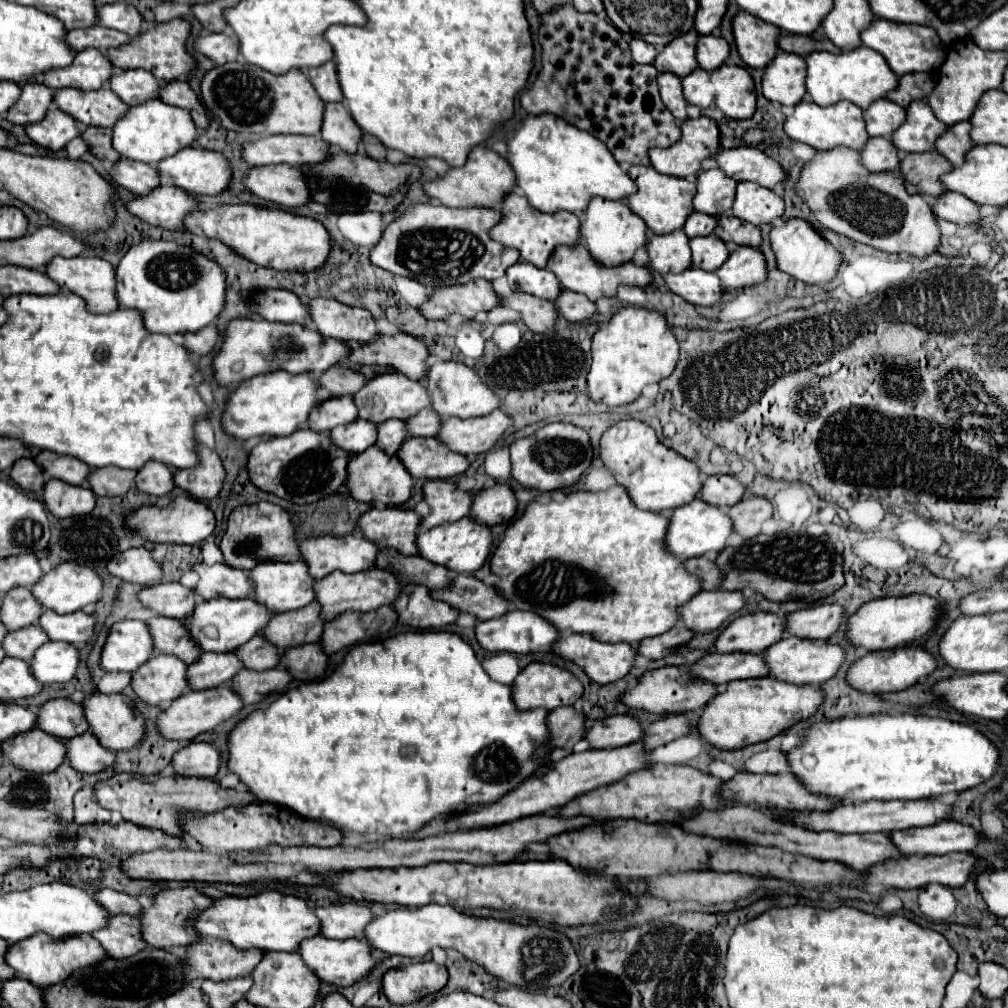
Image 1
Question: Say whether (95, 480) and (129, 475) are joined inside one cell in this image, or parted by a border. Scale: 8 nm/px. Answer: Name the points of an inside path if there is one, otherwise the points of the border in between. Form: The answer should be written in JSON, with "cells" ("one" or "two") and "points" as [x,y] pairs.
{"cells":"one","points":[[112,474]]}

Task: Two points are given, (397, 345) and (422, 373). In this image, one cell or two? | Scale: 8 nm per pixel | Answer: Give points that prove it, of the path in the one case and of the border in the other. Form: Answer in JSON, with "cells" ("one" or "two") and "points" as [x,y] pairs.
{"cells":"one","points":[[406,361]]}

